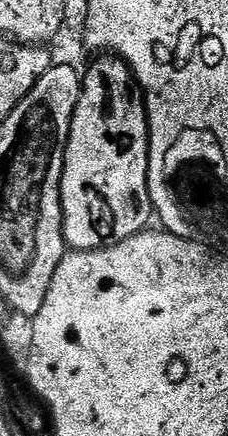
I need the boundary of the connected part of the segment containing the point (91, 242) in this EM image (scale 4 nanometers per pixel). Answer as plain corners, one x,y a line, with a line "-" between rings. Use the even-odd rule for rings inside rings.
120,57
94,59
97,60
91,65
89,63
83,71
81,96
79,105
73,111
69,141
65,145
65,168
61,178
65,245
74,251
94,251
110,247
119,241
127,241
146,230
155,215
147,185
149,120
145,114
144,102
135,90
133,72

